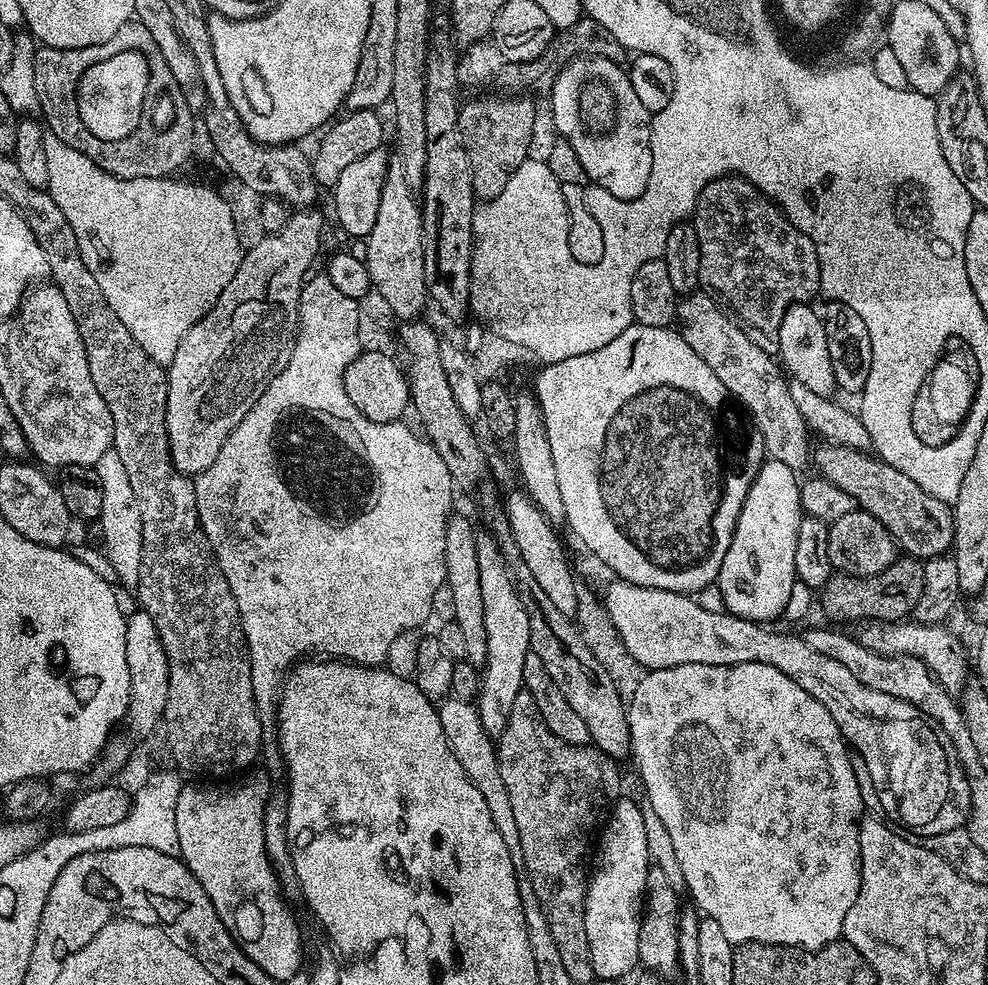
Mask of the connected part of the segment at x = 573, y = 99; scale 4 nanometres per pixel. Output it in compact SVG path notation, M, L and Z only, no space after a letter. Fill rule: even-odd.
M577 56L558 74L550 99L552 99L552 120L560 131L557 133L568 140L570 146L574 146L574 154L578 154L578 162L582 162L582 170L586 170L589 181L605 188L613 196L637 200L650 182L652 122L646 106L642 106L638 94L634 94L634 86L627 71L606 58Z

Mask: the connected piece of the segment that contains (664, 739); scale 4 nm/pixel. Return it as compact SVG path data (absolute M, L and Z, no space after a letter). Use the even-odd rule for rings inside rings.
M742 662L730 666L683 664L669 668L653 668L645 671L643 675L644 677L637 682L636 689L632 692L632 700L630 696L626 704L630 738L632 739L631 755L636 756L636 768L640 771L641 782L644 783L643 795L650 802L650 806L654 806L654 814L658 814L658 818L662 818L662 826L666 826L666 830L670 834L674 850L678 853L678 866L682 866L684 888L686 892L692 895L693 902L697 904L695 907L707 919L718 922L722 934L726 934L726 938L733 946L738 944L782 944L786 948L811 950L841 939L846 922L846 913L850 911L850 906L854 906L854 898L858 898L858 890L860 889L860 843L858 842L858 834L860 833L860 817L865 815L866 809L862 802L862 794L858 790L858 778L854 774L854 766L850 766L850 758L852 757L850 745L838 730L838 722L834 722L834 718L830 718L830 710L826 710L826 706L822 706L822 702L818 702L818 698L806 694L806 690L802 690L802 686L798 686L798 682L794 682L794 678L786 678L786 674L782 674L782 670L774 670L774 666L766 666L762 662Z

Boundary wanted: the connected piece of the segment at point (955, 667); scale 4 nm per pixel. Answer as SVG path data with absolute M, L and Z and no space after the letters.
M868 622L861 628L864 629L861 630L860 634L858 633L858 641L863 648L869 648L883 656L913 656L918 658L932 671L932 675L940 681L940 684L948 692L959 693L963 689L964 684L970 679L968 660L964 657L964 648L960 645L960 640L954 633L947 632L947 627L938 624L918 624L915 622Z

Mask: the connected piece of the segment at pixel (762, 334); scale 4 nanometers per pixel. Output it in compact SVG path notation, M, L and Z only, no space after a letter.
M734 175L719 176L717 180L710 182L704 187L696 203L694 223L698 234L698 246L700 247L700 265L698 266L699 291L706 293L736 323L738 330L742 330L742 334L746 334L746 338L750 338L750 342L754 342L754 346L766 350L769 354L779 353L778 326L782 326L782 314L786 314L786 310L790 306L809 303L813 299L811 296L820 292L820 263L818 262L818 254L816 253L814 242L810 242L810 238L806 234L802 234L802 230L798 230L790 223L787 216L781 212L779 204L769 200L767 196L763 196L749 180L744 180L740 176Z

